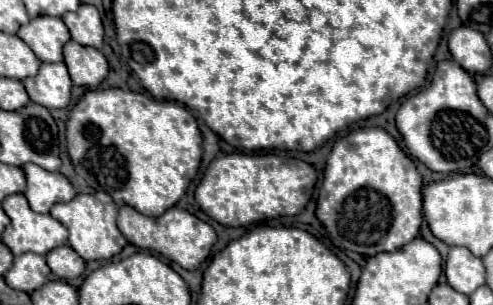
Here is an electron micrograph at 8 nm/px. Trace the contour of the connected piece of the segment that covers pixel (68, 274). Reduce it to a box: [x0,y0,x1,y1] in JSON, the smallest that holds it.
[45,246,85,280]

